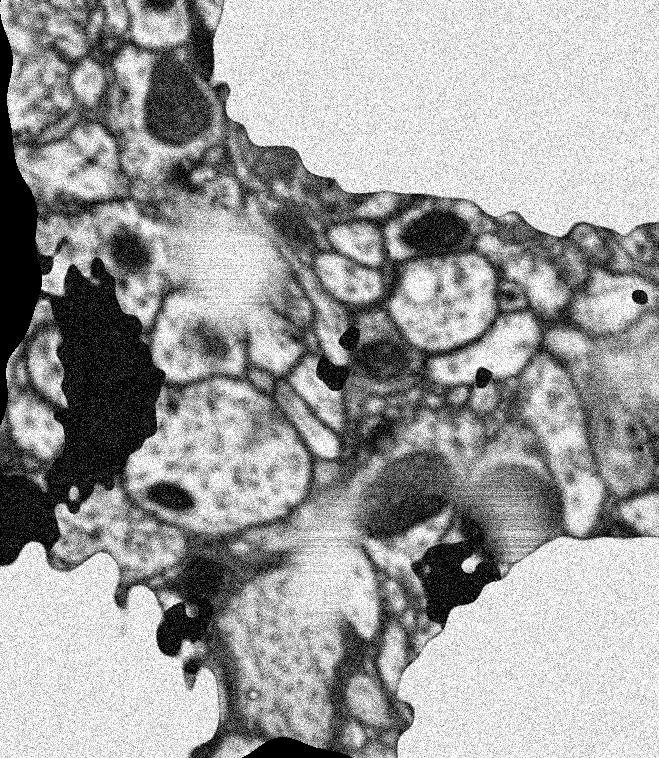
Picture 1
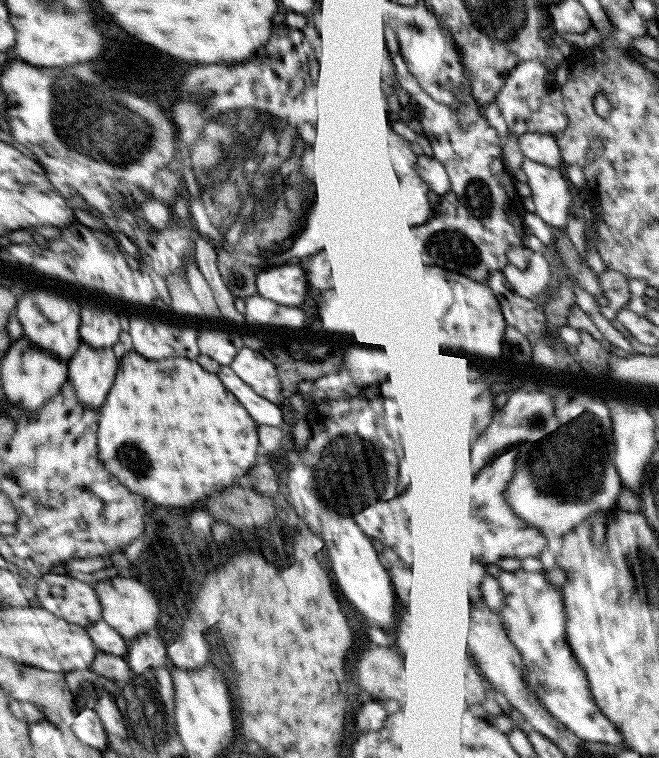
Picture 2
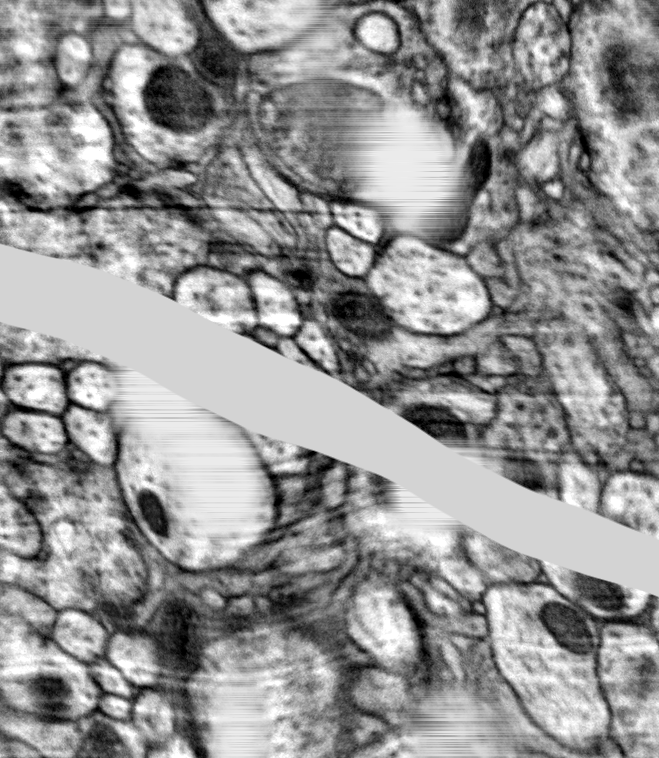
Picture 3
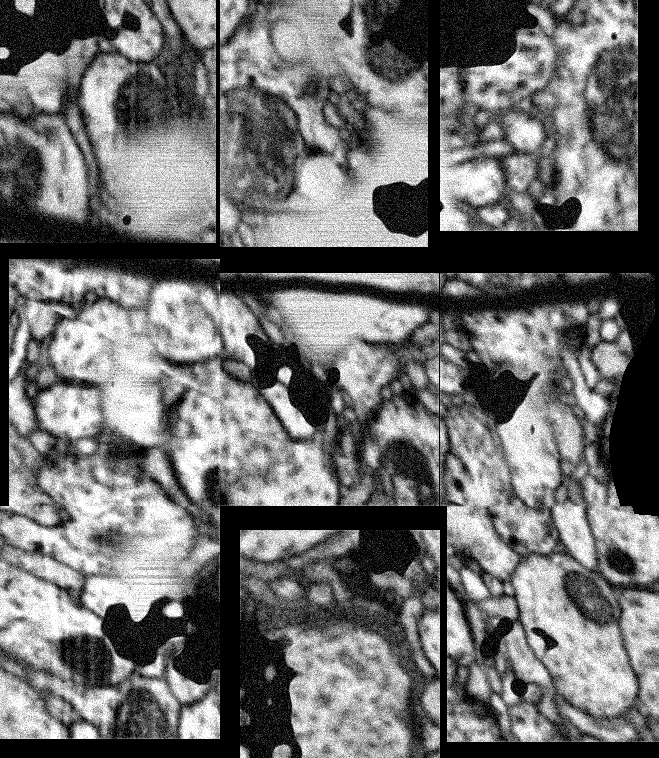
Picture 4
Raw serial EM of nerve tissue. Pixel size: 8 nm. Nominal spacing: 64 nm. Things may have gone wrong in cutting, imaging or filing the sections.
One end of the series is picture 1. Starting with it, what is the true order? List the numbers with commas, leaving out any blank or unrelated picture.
1, 2, 3, 4

